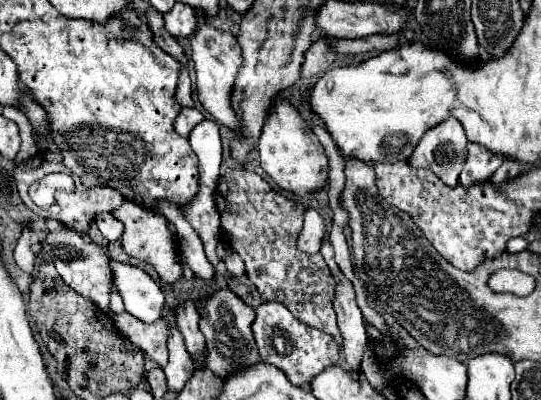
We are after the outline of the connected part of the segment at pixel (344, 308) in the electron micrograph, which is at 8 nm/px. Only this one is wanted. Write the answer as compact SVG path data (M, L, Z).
M330 241L322 243L320 249L324 261L328 263L334 279L336 279L336 295L334 295L334 311L338 315L338 327L342 331L344 343L342 349L364 349L368 343L366 327L364 327L364 317L360 307L356 305L356 295L352 283L344 277L340 267L334 261L334 249Z

